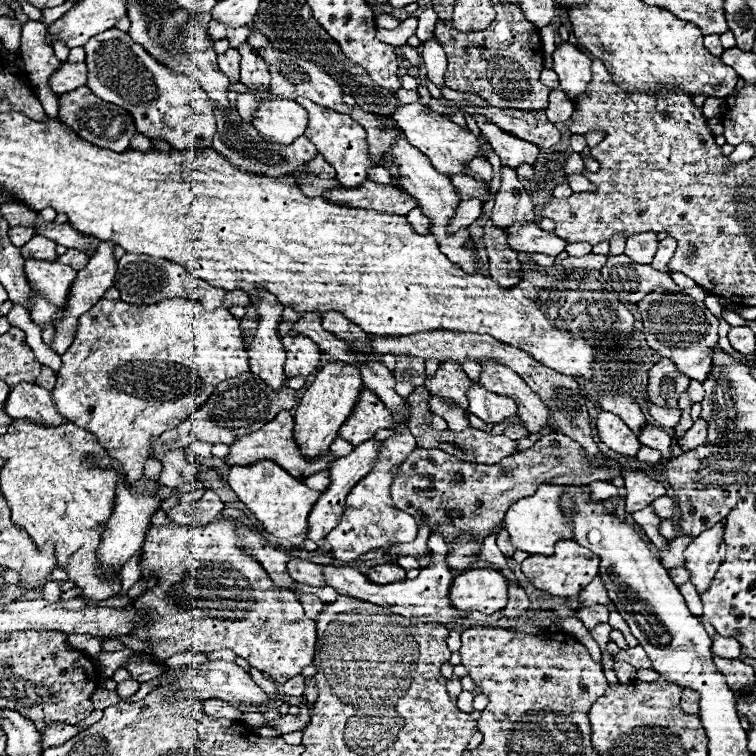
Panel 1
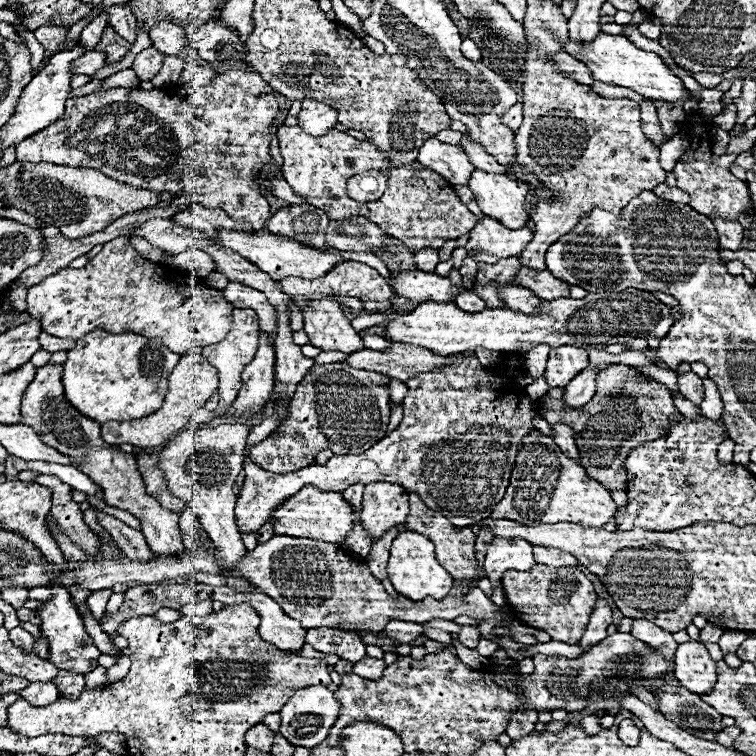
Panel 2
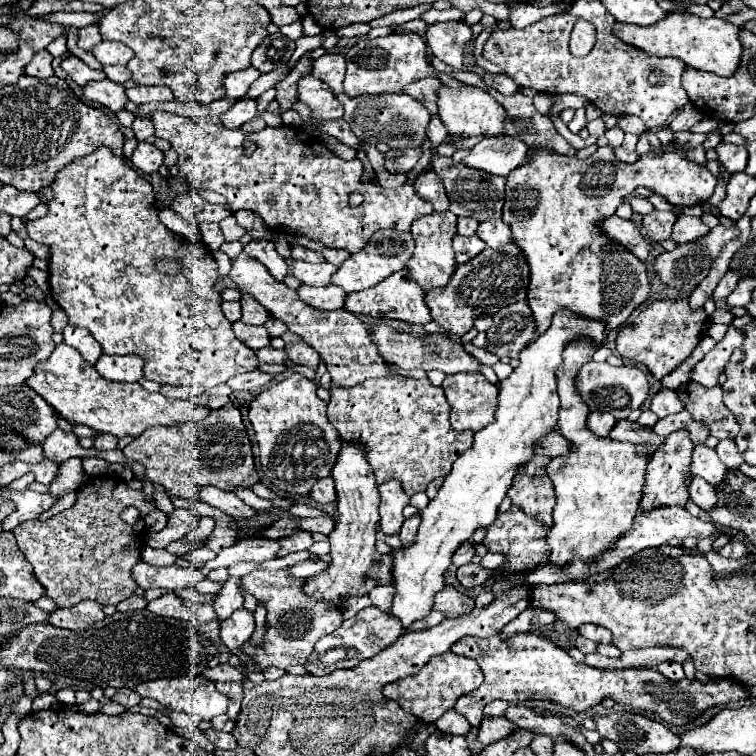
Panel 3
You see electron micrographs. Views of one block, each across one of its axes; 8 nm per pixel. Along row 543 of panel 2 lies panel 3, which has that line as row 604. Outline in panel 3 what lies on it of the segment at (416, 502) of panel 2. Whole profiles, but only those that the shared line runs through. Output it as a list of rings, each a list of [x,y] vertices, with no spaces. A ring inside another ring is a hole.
[[[446,586],[434,598],[434,608],[444,612],[446,618],[460,618],[474,610],[474,600],[454,586]]]

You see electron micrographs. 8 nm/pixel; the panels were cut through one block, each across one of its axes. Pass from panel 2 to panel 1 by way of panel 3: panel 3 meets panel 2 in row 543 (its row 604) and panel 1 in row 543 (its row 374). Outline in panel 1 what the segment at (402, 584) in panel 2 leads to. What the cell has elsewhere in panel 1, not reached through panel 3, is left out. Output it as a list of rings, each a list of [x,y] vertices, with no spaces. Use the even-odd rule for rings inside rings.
[[[544,484],[532,496],[522,498],[508,508],[508,512],[504,516],[504,528],[510,536],[510,544],[516,550],[522,550],[528,554],[552,556],[556,542],[572,538],[570,518],[566,518],[558,506],[558,498],[562,492],[564,492],[564,486],[546,486]]]

